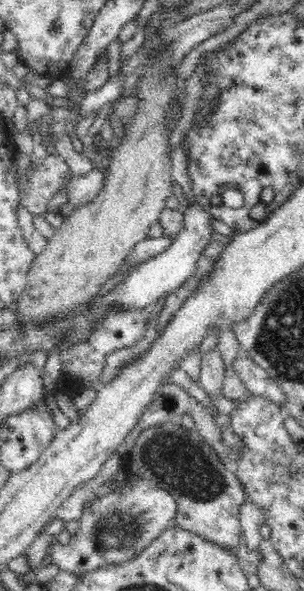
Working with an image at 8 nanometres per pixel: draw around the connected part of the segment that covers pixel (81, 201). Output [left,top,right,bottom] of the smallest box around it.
[65,166,105,208]

